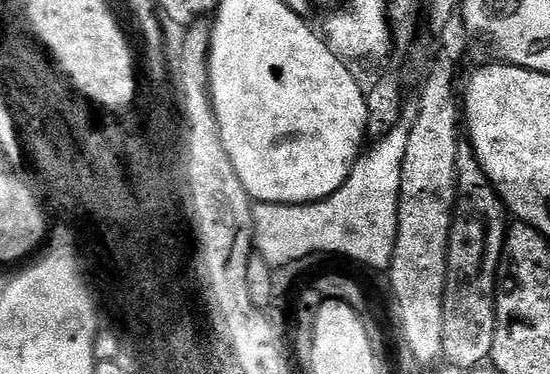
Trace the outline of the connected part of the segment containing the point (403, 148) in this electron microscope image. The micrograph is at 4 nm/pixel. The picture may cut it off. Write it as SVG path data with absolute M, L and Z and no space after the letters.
M402 119L385 136L376 138L372 142L373 146L370 144L358 157L343 187L339 187L325 200L303 205L280 205L277 202L268 202L265 207L267 212L258 210L255 215L257 222L254 224L256 252L272 267L286 265L301 257L314 255L313 253L342 253L353 261L362 261L373 269L384 270L393 259L397 242L399 191L401 190L403 155L407 155L409 126L410 122Z

